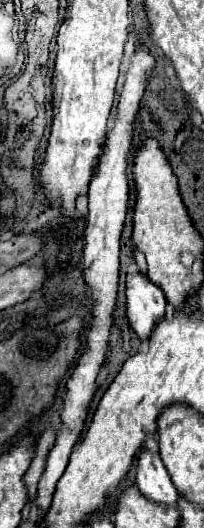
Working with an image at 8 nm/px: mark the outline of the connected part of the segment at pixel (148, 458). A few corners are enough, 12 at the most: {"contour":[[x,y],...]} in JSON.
{"contour":[[158,452],[138,454],[136,486],[158,504],[178,492]]}

